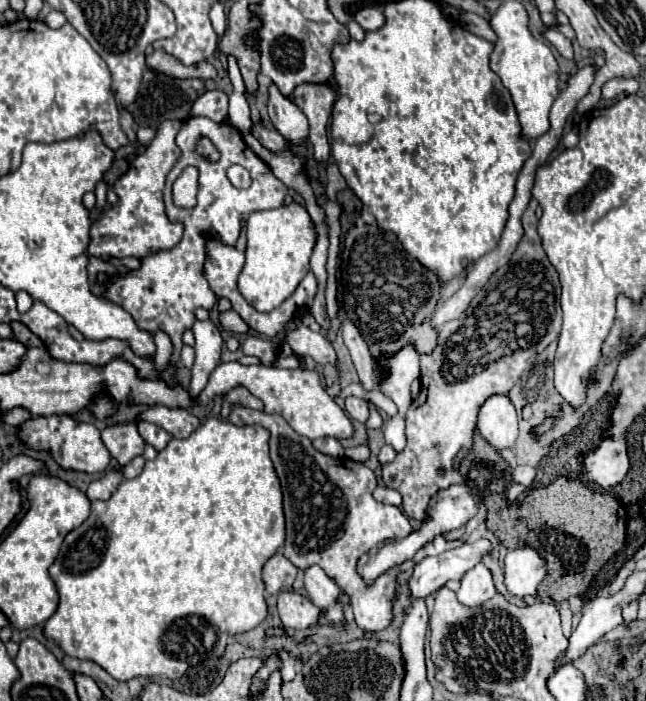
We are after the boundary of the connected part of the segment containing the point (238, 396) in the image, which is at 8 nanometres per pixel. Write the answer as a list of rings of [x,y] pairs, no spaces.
[[[235,387],[225,395],[223,409],[221,409],[223,419],[229,417],[229,409],[233,409],[233,405],[245,405],[249,409],[259,409],[259,411],[263,409],[263,403],[257,397],[253,397],[245,387]]]

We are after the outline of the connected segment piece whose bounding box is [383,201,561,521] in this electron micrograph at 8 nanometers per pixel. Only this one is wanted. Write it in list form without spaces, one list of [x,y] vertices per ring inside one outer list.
[[[531,201],[525,209],[521,223],[523,223],[523,239],[519,241],[511,261],[507,267],[501,267],[481,289],[479,297],[475,297],[465,313],[453,321],[447,321],[439,329],[437,347],[429,355],[421,355],[421,385],[425,393],[425,401],[421,397],[411,403],[407,411],[407,445],[397,457],[383,465],[383,481],[387,487],[395,489],[403,497],[403,511],[407,517],[417,521],[425,519],[425,507],[435,491],[449,487],[451,483],[463,483],[461,473],[457,471],[461,459],[471,451],[471,435],[477,421],[479,405],[495,393],[509,393],[515,381],[521,377],[525,369],[537,359],[537,355],[553,341],[557,341],[561,333],[561,285],[555,273],[555,267],[549,263],[543,247],[541,237],[537,233],[537,217],[535,217],[537,201]]]

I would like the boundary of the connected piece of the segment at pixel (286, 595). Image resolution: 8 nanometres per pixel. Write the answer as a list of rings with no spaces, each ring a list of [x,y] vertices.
[[[297,591],[279,593],[277,611],[285,627],[307,629],[311,625],[319,625],[319,609],[309,601],[309,597]]]

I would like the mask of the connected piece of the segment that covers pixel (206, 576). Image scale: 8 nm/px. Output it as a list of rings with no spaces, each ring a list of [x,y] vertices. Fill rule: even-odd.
[[[207,419],[203,425],[199,425],[191,433],[191,437],[171,439],[169,445],[163,451],[159,451],[157,459],[145,461],[143,473],[139,477],[121,481],[117,491],[111,495],[111,499],[93,501],[89,519],[65,537],[57,559],[49,569],[51,579],[57,583],[61,601],[55,615],[45,623],[43,635],[55,641],[63,649],[65,655],[93,661],[101,665],[117,681],[129,681],[133,677],[153,677],[153,675],[181,679],[191,665],[203,659],[213,659],[211,649],[215,647],[217,633],[225,633],[225,635],[245,633],[257,627],[267,617],[265,585],[261,581],[261,569],[263,569],[263,563],[279,551],[283,541],[285,541],[283,495],[281,495],[281,485],[275,475],[273,463],[269,459],[269,431],[259,425],[235,427],[233,423],[223,421],[223,419]],[[187,617],[197,617],[203,621],[175,623],[175,619],[187,619]]]

